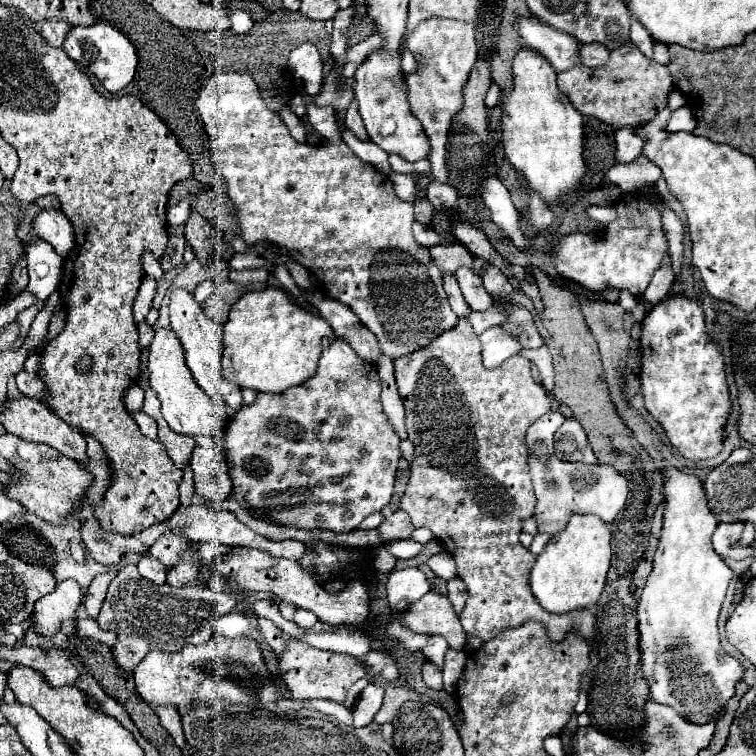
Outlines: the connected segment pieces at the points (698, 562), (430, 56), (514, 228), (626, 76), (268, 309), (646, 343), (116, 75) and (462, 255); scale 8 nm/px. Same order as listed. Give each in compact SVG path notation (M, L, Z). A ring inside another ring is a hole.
M667 460L663 462L663 536L655 550L653 570L647 578L647 584L637 602L637 618L639 618L639 646L642 650L643 678L649 684L651 698L655 702L665 702L689 722L705 724L719 718L719 712L725 708L725 702L735 694L735 684L743 678L745 668L737 658L731 658L723 652L719 644L717 618L733 578L732 570L725 564L711 546L711 536L717 528L717 518L711 514L707 506L707 496L703 490L703 482L685 474L679 468L673 468ZM683 524L695 524L695 528L687 530Z
M429 18L421 22L413 36L408 36L405 47L417 60L417 70L405 74L407 100L413 116L423 124L431 140L431 171L429 176L419 176L417 184L425 188L429 182L447 183L448 172L445 164L447 134L453 122L453 116L463 108L463 88L467 84L469 72L477 60L477 44L473 26L461 20L447 18Z
M489 178L483 188L483 194L487 194L487 206L491 210L493 222L511 236L519 250L525 250L531 240L525 238L523 232L519 232L519 214L509 198L509 190L497 178Z
M625 42L625 46L615 48L611 58L601 68L589 66L573 66L557 76L559 90L569 98L573 108L577 108L583 116L599 118L605 124L615 128L635 126L639 122L651 120L657 112L667 106L669 90L673 88L673 80L669 76L667 66L657 64L655 60L643 56L637 46Z
M265 288L265 290L253 290L253 292L247 292L247 294L243 294L239 300L237 300L237 304L231 308L231 314L229 314L229 320L227 320L227 324L221 324L223 326L223 335L224 335L224 325L225 325L225 344L223 344L223 348L221 348L221 376L223 378L227 378L229 382L233 382L233 384L237 384L237 386L241 386L241 388L253 388L253 390L257 390L257 392L273 392L273 394L281 394L281 392L285 392L287 388L291 388L291 386L297 386L297 384L301 384L301 382L305 382L305 380L309 380L313 374L315 374L315 368L317 368L317 360L319 360L319 356L321 356L321 340L323 340L323 336L327 336L327 334L331 334L331 338L333 338L333 328L321 318L321 316L317 316L317 314L311 314L311 312L307 312L305 308L301 308L297 302L293 302L293 298L289 298L281 288Z
M667 296L657 302L643 320L641 334L641 364L643 364L643 400L647 412L661 422L665 428L671 446L685 458L703 460L717 456L721 450L721 442L725 436L725 420L731 408L727 380L723 372L723 356L719 348L707 338L705 318L701 302L685 298L685 296Z
M97 22L93 26L73 26L63 42L63 50L73 62L77 62L81 68L91 72L109 92L123 90L133 80L139 62L137 50L129 42L129 38L119 28L105 22Z
M457 240L449 246L431 246L429 252L441 272L455 274L459 266L471 266L471 252Z

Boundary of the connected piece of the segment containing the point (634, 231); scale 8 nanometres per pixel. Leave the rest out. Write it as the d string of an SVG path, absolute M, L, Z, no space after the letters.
M623 196L615 208L619 218L607 226L605 238L601 242L595 242L583 232L567 234L553 248L557 252L555 268L559 276L573 280L591 292L601 292L615 286L617 290L627 288L633 296L641 296L667 252L667 238L661 228L657 208L651 206L643 196Z

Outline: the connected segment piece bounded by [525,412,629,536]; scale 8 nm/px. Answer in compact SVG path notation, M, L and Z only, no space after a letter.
M547 412L537 422L533 422L525 434L525 444L529 444L529 472L537 496L535 520L539 532L547 532L551 536L561 532L573 514L593 514L603 522L613 522L623 510L629 494L627 478L621 476L613 466L607 466L605 470L601 464L561 462L557 456L553 456L553 438L549 436L549 428L559 428L563 422L565 416L561 412Z

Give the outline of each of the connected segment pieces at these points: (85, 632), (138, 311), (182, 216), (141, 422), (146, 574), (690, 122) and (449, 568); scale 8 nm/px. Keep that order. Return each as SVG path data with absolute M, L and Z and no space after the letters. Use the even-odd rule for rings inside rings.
M77 618L75 620L75 634L81 636L83 640L89 638L89 640L95 640L95 642L101 642L107 646L113 646L117 642L117 636L113 632L101 630L93 618Z
M155 280L153 282L141 282L141 288L139 288L139 294L135 296L135 302L133 302L133 316L135 316L135 322L143 322L147 312L149 312L149 306L151 306L151 300L153 300L153 294L155 294Z
M185 198L175 206L167 208L167 223L172 226L177 226L186 223L191 213L191 200Z
M137 412L137 414L133 414L133 418L135 418L139 430L141 430L147 438L153 438L153 440L157 438L157 422L155 422L151 416L147 416L145 412Z
M143 554L143 558L139 560L137 568L139 568L143 578L147 578L147 580L151 580L155 584L165 584L167 568L157 558L153 558L151 554Z
M683 106L671 114L667 130L669 132L679 132L679 130L691 132L691 130L695 130L695 126L697 126L697 116L691 112L691 108Z
M447 550L431 556L429 562L427 562L427 566L429 566L439 578L443 578L443 580L451 580L451 578L457 576L455 560L453 560L453 556L451 556Z

